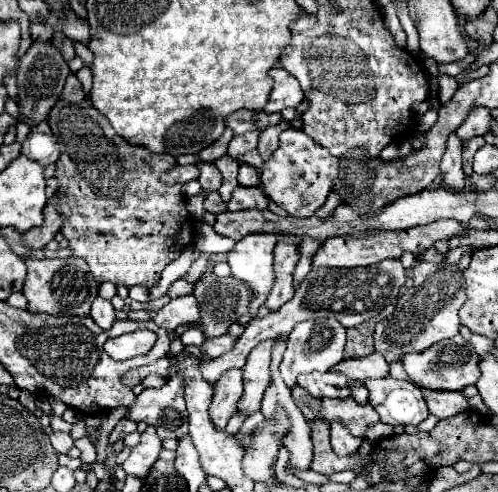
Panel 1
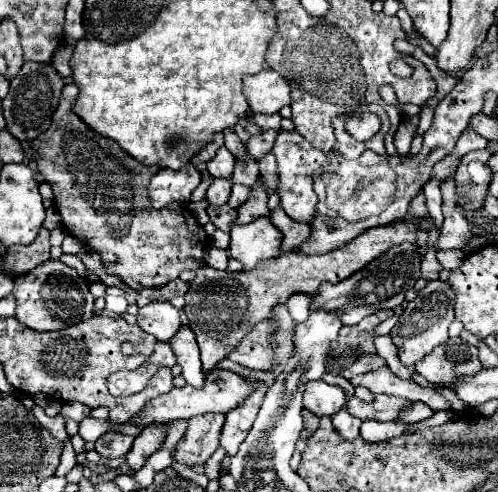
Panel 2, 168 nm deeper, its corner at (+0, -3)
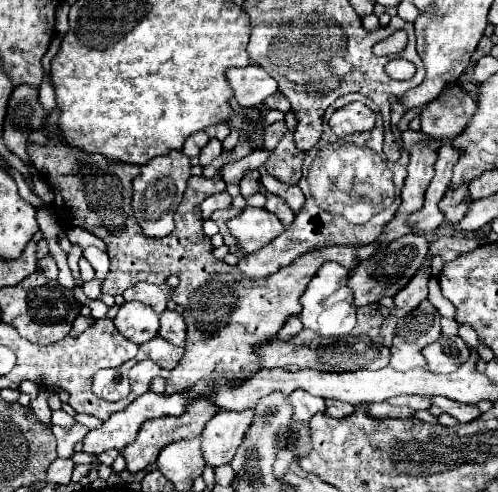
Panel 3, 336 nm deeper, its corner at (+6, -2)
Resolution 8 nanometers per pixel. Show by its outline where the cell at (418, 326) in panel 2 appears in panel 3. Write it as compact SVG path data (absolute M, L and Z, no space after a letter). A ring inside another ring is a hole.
M421 302L415 314L405 314L399 318L393 346L391 346L391 368L395 370L409 370L425 364L421 350L439 340L441 336L441 316L435 306L427 306Z

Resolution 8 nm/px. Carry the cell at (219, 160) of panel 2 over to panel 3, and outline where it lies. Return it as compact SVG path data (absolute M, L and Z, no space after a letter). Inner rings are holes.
M211 138L209 142L207 142L207 146L201 150L201 154L199 154L199 158L201 158L201 166L207 166L207 164L211 164L215 158L219 158L221 156L221 142L217 140L217 138Z

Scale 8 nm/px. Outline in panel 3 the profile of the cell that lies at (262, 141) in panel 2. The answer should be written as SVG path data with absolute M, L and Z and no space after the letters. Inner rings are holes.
M283 120L267 126L265 136L263 136L263 148L265 148L265 150L273 150L273 148L277 146L277 142L283 138L285 132L287 132L287 126L285 126Z

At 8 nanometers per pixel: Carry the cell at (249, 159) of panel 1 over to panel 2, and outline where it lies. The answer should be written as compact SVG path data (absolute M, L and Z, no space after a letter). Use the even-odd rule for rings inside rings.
M225 129L225 131L223 131L223 135L225 135L225 147L227 147L235 157L239 157L239 155L243 155L243 153L245 153L243 143L237 139L237 135L235 135L231 129Z

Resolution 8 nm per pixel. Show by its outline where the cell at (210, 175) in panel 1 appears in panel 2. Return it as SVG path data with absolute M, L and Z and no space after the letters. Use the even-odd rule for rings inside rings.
M213 179L209 191L207 191L207 199L213 205L225 205L229 201L231 195L231 181L227 179Z

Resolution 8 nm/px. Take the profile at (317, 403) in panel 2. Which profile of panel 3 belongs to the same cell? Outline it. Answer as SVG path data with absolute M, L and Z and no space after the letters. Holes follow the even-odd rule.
M297 388L289 396L289 402L293 406L293 420L309 422L317 412L325 412L325 400L319 396L311 396L309 392L301 388Z

